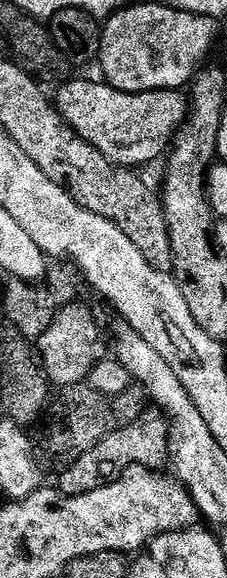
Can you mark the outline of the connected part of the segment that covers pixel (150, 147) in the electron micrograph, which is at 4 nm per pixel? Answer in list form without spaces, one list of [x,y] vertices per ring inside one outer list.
[[[72,79],[62,84],[54,103],[81,139],[96,146],[111,163],[129,169],[140,169],[143,163],[163,156],[173,146],[176,132],[184,126],[190,110],[189,96],[180,89],[126,93],[92,79]]]

